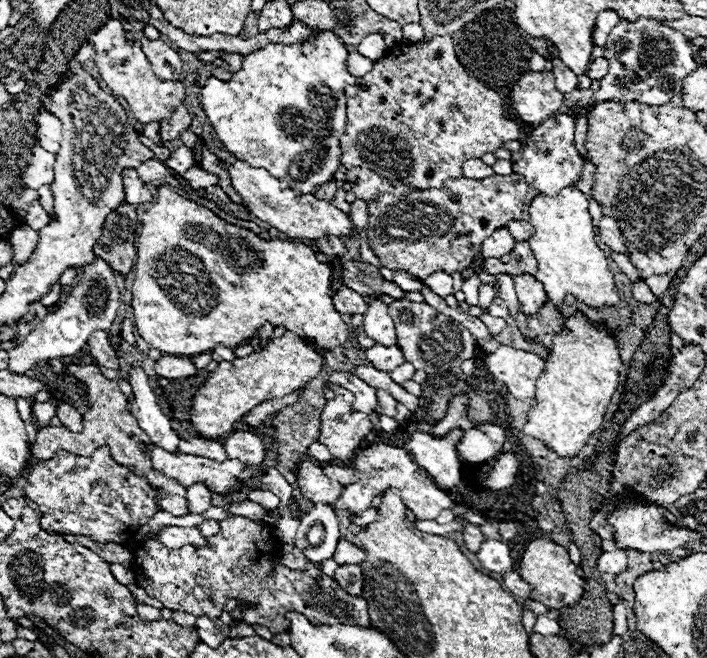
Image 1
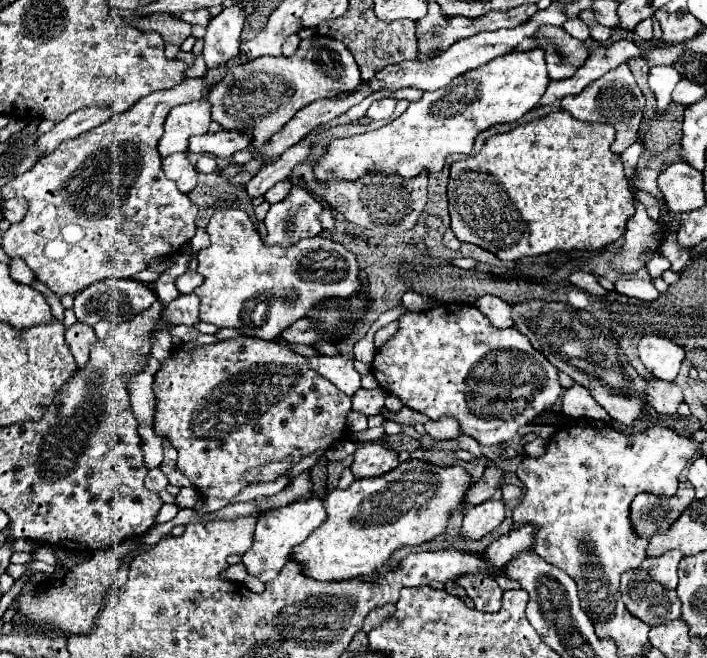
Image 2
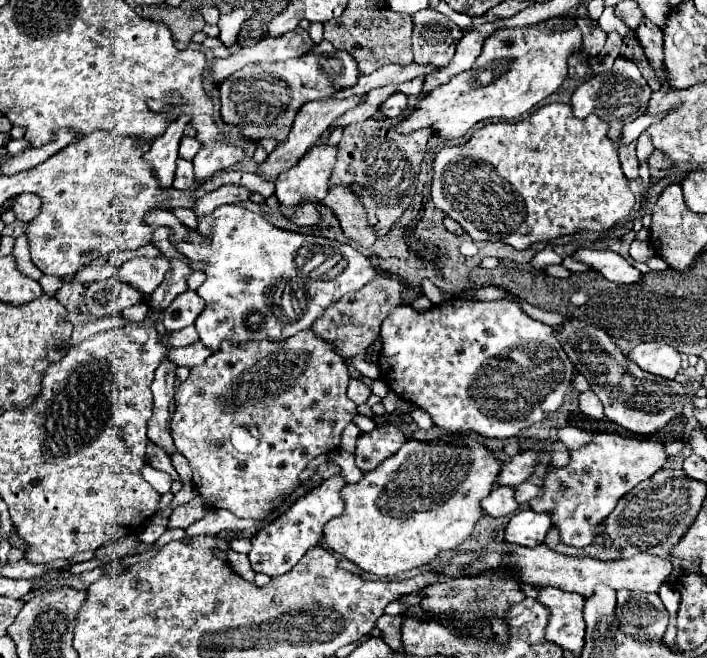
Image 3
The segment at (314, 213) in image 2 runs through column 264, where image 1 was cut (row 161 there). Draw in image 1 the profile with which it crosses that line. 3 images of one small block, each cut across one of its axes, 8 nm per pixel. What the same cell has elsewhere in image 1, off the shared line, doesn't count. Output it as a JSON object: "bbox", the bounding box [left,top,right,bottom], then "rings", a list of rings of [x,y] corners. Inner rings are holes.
{"bbox":[218,158,350,240],"rings":[[[218,158],[218,162],[230,174],[232,188],[240,194],[240,198],[246,204],[246,208],[256,218],[268,222],[270,226],[278,228],[286,236],[318,240],[318,238],[326,238],[326,236],[342,238],[342,236],[350,234],[350,218],[348,218],[348,214],[344,214],[342,210],[332,206],[328,200],[320,200],[314,194],[296,196],[290,188],[280,188],[278,180],[274,176],[270,176],[270,172],[266,172],[264,168],[254,168],[254,166],[246,164],[246,162],[242,162],[242,160],[236,160],[234,164],[226,164],[224,160]]]}

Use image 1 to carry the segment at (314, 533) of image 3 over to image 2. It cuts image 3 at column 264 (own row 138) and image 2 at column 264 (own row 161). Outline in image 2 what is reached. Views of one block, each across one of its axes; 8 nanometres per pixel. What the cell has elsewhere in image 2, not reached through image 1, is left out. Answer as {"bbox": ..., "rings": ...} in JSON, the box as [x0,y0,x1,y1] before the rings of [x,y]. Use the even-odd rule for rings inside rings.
{"bbox":[242,496,328,584],"rings":[[[318,496],[296,500],[296,502],[292,502],[284,508],[276,508],[276,510],[266,512],[266,516],[260,518],[258,524],[256,524],[252,548],[242,556],[242,560],[248,568],[248,574],[260,578],[264,584],[274,580],[280,574],[282,566],[290,560],[294,548],[298,544],[302,544],[308,538],[308,534],[314,528],[318,528],[326,518],[328,518],[328,514],[326,514],[326,508],[324,508],[324,500],[318,498]]]}

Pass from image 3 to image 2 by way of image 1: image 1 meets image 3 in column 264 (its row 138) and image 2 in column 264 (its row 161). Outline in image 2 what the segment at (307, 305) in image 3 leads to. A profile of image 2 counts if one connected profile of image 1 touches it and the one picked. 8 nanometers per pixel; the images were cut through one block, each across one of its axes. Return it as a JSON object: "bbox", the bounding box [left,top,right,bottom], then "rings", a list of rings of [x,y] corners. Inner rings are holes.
{"bbox":[194,208,360,340],"rings":[[[238,208],[216,212],[208,222],[206,232],[210,234],[210,246],[198,252],[198,274],[204,276],[204,282],[194,292],[200,298],[200,320],[218,328],[234,328],[244,336],[274,340],[280,332],[284,332],[284,328],[308,316],[308,312],[318,308],[324,300],[348,298],[360,288],[358,258],[344,244],[330,238],[314,236],[308,240],[298,240],[288,248],[266,246],[252,218]]]}

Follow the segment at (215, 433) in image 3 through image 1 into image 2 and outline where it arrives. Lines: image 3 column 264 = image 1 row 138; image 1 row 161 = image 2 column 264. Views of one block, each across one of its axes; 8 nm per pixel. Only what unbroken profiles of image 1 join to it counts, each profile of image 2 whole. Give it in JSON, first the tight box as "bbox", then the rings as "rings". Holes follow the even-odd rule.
{"bbox":[154,336,350,500],"rings":[[[248,336],[202,346],[192,354],[174,350],[170,360],[156,372],[154,394],[158,408],[154,432],[166,436],[178,450],[180,470],[192,480],[192,486],[202,494],[202,498],[214,496],[232,500],[252,484],[244,478],[252,468],[286,460],[294,450],[306,458],[318,450],[332,448],[346,436],[346,416],[350,412],[350,396],[312,370],[302,354],[296,354],[288,344],[264,342]]]}

